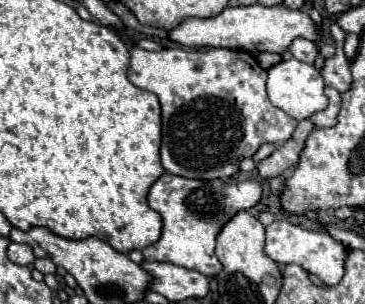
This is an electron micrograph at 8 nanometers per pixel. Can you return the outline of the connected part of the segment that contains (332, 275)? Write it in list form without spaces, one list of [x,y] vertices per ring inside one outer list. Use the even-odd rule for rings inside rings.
[[[275,220],[271,226],[267,226],[267,244],[265,252],[269,258],[273,258],[279,264],[297,264],[309,274],[315,274],[321,278],[325,286],[335,286],[343,278],[345,272],[345,258],[347,258],[347,248],[333,240],[325,232],[313,232],[313,230],[303,230],[289,220]]]

